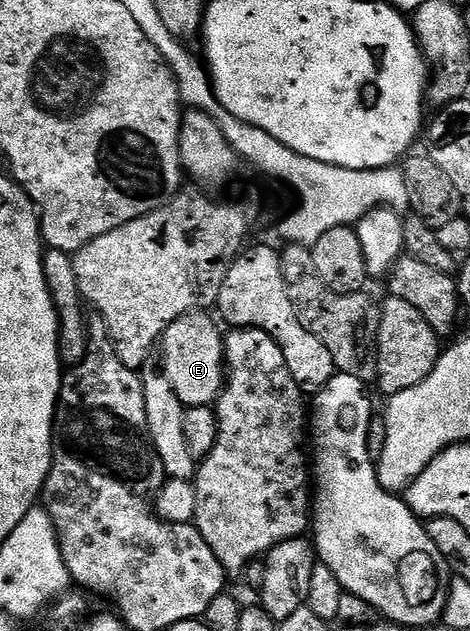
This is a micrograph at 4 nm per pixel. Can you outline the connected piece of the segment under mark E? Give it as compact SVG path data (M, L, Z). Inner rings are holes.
M193 311L182 315L178 319L174 319L174 323L170 323L170 327L165 331L162 338L162 349L164 345L164 365L162 365L162 371L166 375L166 379L170 379L174 395L178 395L178 399L186 407L194 405L211 406L220 398L220 391L224 388L226 380L226 362L224 359L225 334L223 332L220 333L219 327L216 326L217 318L208 316L212 315L204 311Z

